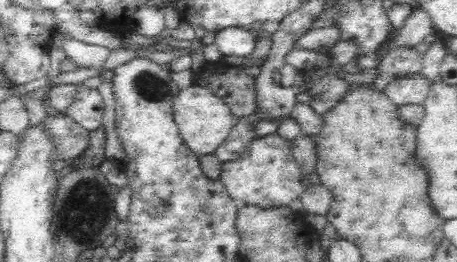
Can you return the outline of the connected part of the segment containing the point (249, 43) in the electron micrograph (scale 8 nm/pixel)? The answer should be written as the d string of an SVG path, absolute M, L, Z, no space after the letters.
M225 27L217 32L214 43L223 56L246 57L255 48L255 36L243 27Z

